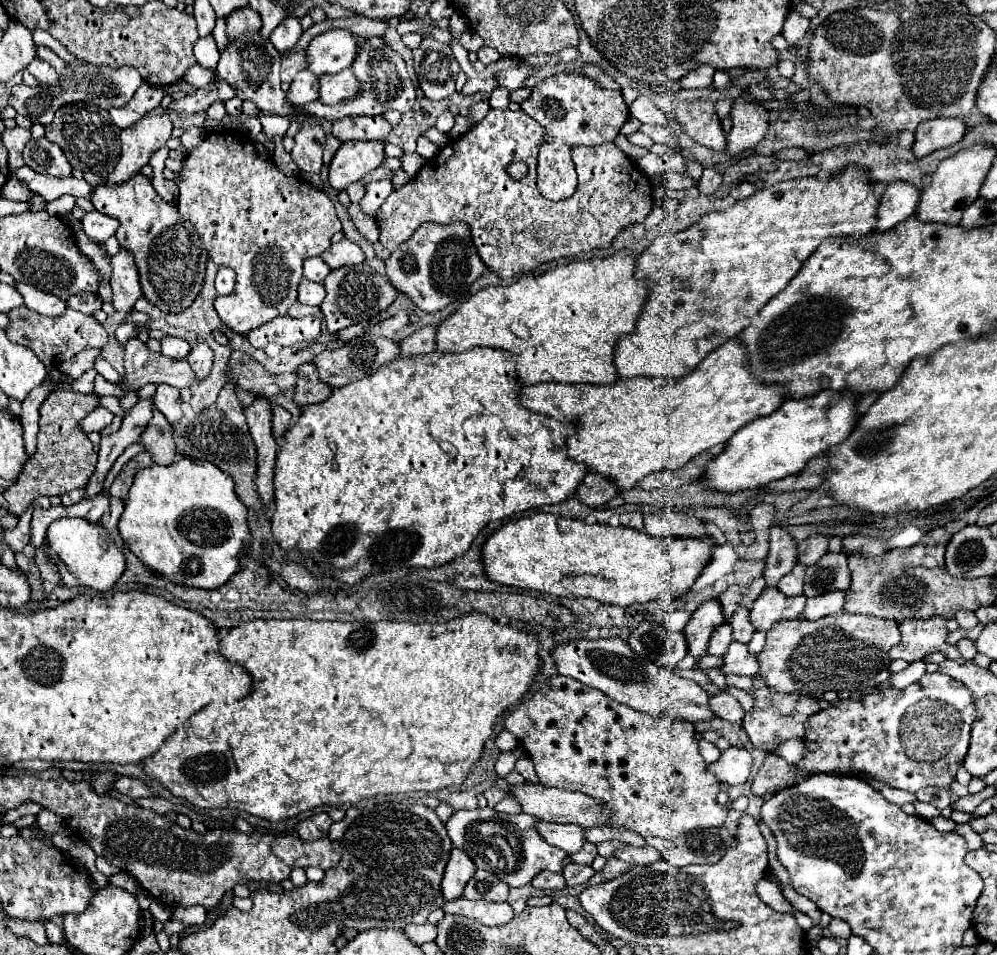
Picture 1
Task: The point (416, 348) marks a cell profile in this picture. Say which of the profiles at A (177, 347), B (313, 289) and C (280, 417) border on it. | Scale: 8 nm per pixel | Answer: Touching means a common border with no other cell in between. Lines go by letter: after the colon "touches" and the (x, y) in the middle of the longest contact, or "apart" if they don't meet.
A: apart
B: apart
C: apart

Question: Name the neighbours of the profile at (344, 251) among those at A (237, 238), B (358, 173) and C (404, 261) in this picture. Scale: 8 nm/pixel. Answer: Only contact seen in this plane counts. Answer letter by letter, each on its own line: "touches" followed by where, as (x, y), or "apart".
A: touches (324, 249)
B: apart
C: apart

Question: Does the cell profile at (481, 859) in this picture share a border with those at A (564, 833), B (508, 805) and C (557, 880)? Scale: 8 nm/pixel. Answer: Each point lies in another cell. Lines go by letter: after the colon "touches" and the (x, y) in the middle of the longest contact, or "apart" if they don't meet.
A: touches (549, 842)
B: touches (505, 813)
C: touches (544, 870)

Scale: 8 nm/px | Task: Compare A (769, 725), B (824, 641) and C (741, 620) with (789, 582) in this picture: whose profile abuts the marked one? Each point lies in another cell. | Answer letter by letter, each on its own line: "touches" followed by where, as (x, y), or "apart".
A: apart
B: apart
C: apart

